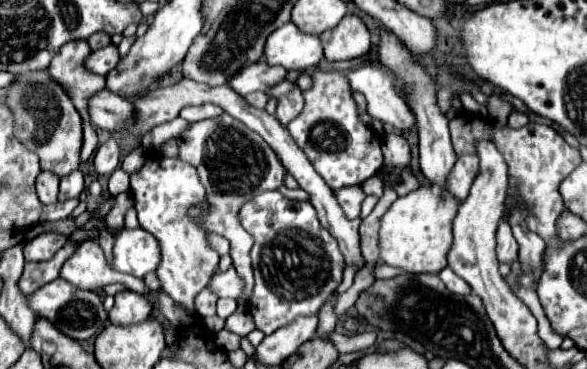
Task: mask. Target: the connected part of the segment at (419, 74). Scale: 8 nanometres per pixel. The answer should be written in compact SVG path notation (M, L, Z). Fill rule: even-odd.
M381 33L381 47L379 47L379 59L385 67L389 67L399 81L403 81L403 91L407 95L407 101L417 117L417 125L419 125L419 165L421 165L421 173L425 175L425 179L431 185L439 185L443 189L447 189L447 177L457 161L457 155L453 151L451 145L451 137L449 137L449 121L447 117L439 111L437 107L437 99L435 99L435 85L431 81L431 77L425 73L425 69L415 63L415 59L411 57L411 53L399 43L399 39L391 33Z

